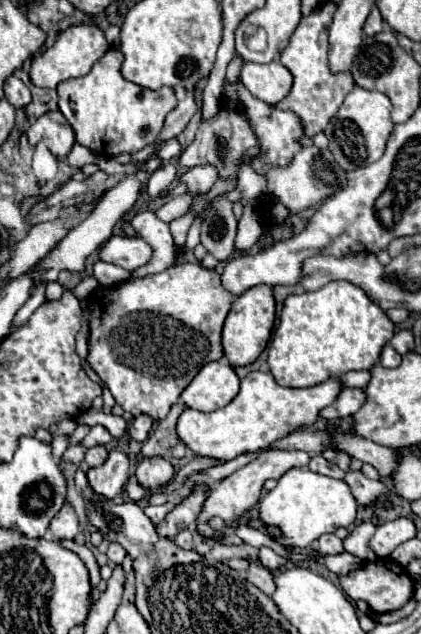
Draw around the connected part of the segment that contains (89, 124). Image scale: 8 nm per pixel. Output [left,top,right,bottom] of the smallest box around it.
[58,49,176,157]

